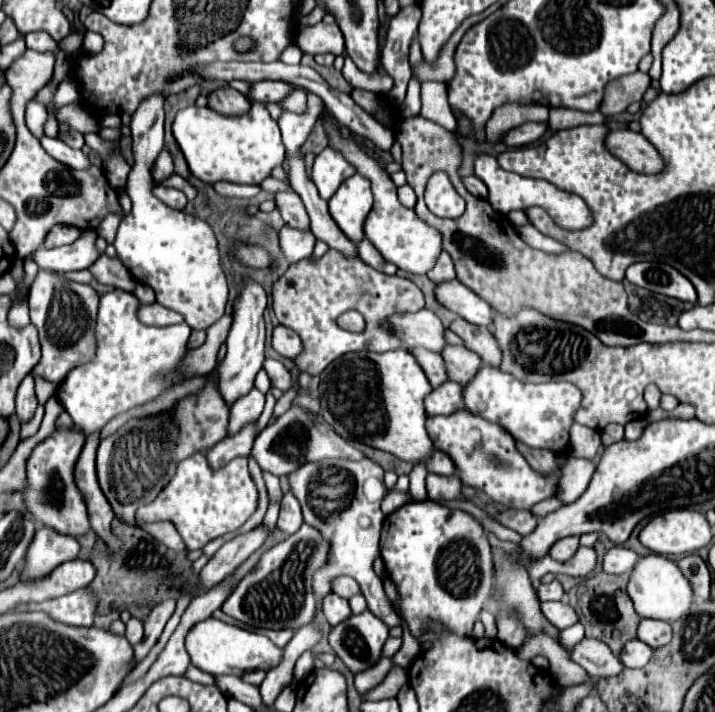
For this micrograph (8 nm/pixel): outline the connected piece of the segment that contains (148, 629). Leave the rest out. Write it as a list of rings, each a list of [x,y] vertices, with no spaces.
[[[173,599],[159,603],[151,611],[151,615],[149,615],[149,619],[145,623],[145,635],[143,635],[141,643],[135,645],[135,663],[143,661],[147,657],[147,653],[151,651],[151,647],[157,643],[159,635],[163,633],[163,627],[169,621],[169,617],[173,615],[173,611],[175,611],[175,601]]]

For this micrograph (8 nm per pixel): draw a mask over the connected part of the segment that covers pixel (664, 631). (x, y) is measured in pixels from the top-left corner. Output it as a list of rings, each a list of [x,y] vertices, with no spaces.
[[[641,619],[637,625],[637,639],[647,643],[649,647],[657,649],[663,647],[671,641],[671,625],[667,621],[657,621],[657,619]]]

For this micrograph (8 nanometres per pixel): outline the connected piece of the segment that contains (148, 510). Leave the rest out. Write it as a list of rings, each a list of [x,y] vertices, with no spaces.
[[[195,453],[195,455],[187,457],[185,461],[181,461],[177,465],[177,473],[169,481],[169,485],[155,497],[155,501],[151,501],[149,505],[141,505],[137,509],[135,517],[141,519],[141,521],[171,521],[177,527],[179,535],[183,537],[183,541],[189,549],[201,549],[211,539],[221,537],[229,531],[237,531],[251,517],[255,507],[257,507],[257,489],[255,489],[255,483],[251,481],[251,477],[249,477],[247,459],[233,459],[229,465],[213,471],[207,465],[205,455]]]

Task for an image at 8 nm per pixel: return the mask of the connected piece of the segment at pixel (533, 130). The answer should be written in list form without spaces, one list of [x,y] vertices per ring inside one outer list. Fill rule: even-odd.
[[[525,123],[521,125],[519,129],[513,129],[505,135],[503,143],[509,143],[509,145],[521,145],[521,143],[533,143],[537,141],[543,133],[545,133],[545,125],[543,123]]]

